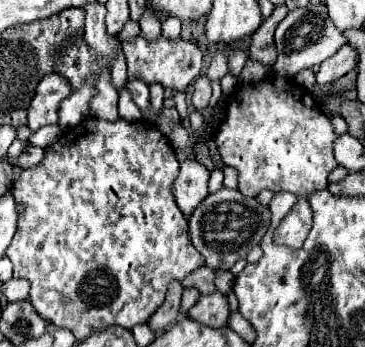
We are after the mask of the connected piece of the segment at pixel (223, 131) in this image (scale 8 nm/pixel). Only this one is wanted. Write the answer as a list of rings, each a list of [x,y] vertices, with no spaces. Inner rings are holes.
[[[268,78],[252,86],[238,86],[230,96],[228,116],[216,134],[216,146],[222,162],[234,166],[240,174],[238,190],[244,196],[256,196],[260,190],[286,190],[298,196],[294,210],[282,220],[274,234],[278,244],[298,248],[312,226],[308,198],[316,190],[328,188],[328,174],[338,166],[332,154],[336,134],[318,108],[310,92],[296,88],[292,78]]]

